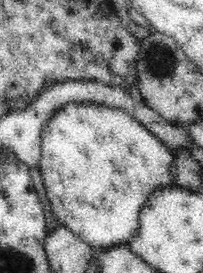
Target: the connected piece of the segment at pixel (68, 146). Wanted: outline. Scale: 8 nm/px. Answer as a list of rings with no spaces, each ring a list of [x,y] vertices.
[[[74,102],[67,103],[58,108],[53,116],[42,126],[42,149],[40,149],[40,174],[42,174],[42,183],[46,189],[46,196],[52,206],[52,211],[59,221],[59,225],[64,225],[74,232],[74,235],[83,239],[91,249],[91,256],[98,257],[102,250],[110,246],[118,246],[133,241],[140,234],[140,218],[143,210],[149,203],[149,199],[157,193],[158,190],[166,187],[174,187],[174,155],[166,145],[149,131],[149,128],[142,124],[133,114],[130,114],[126,108],[121,106],[108,106],[94,102]]]

